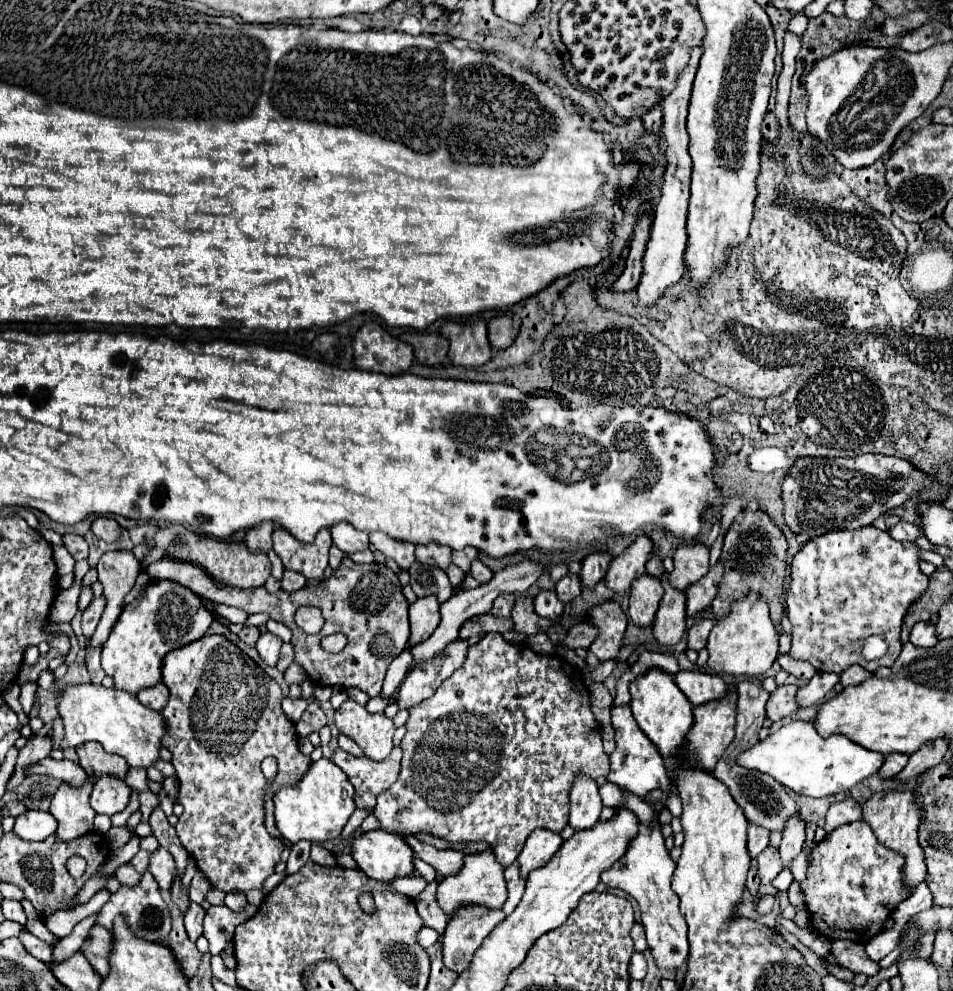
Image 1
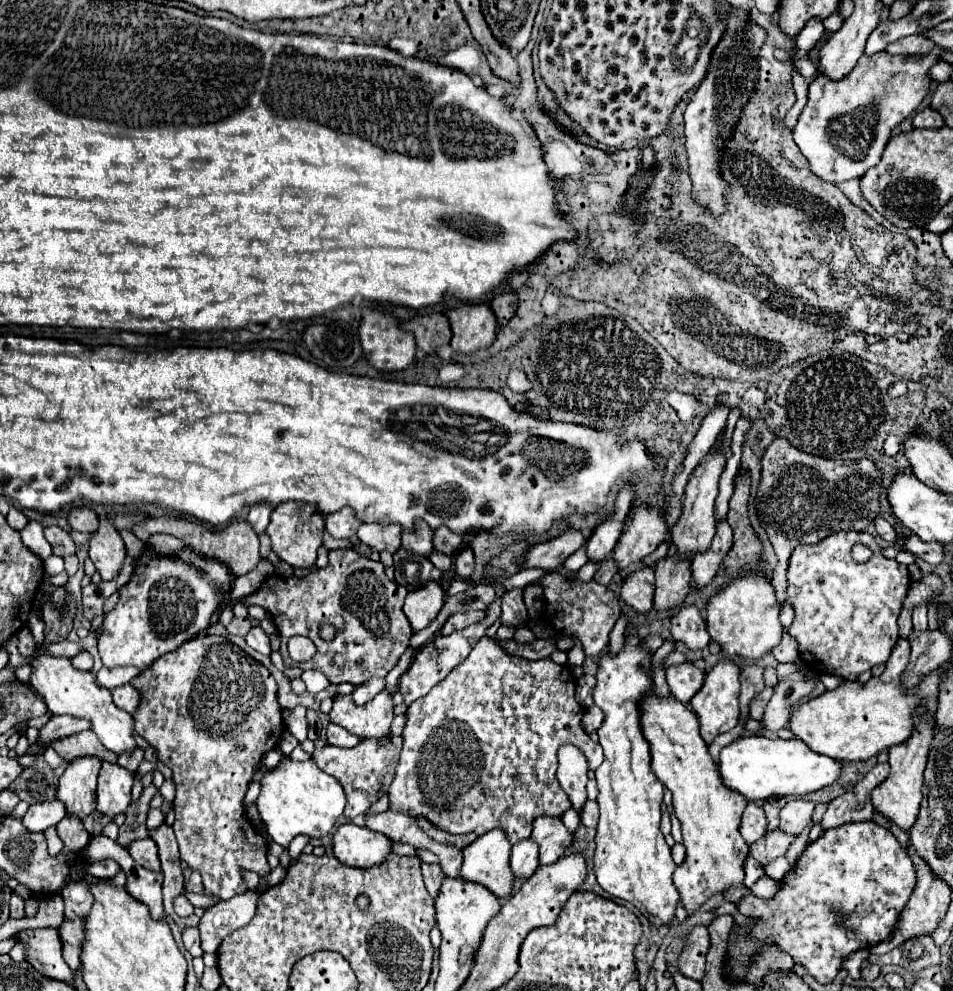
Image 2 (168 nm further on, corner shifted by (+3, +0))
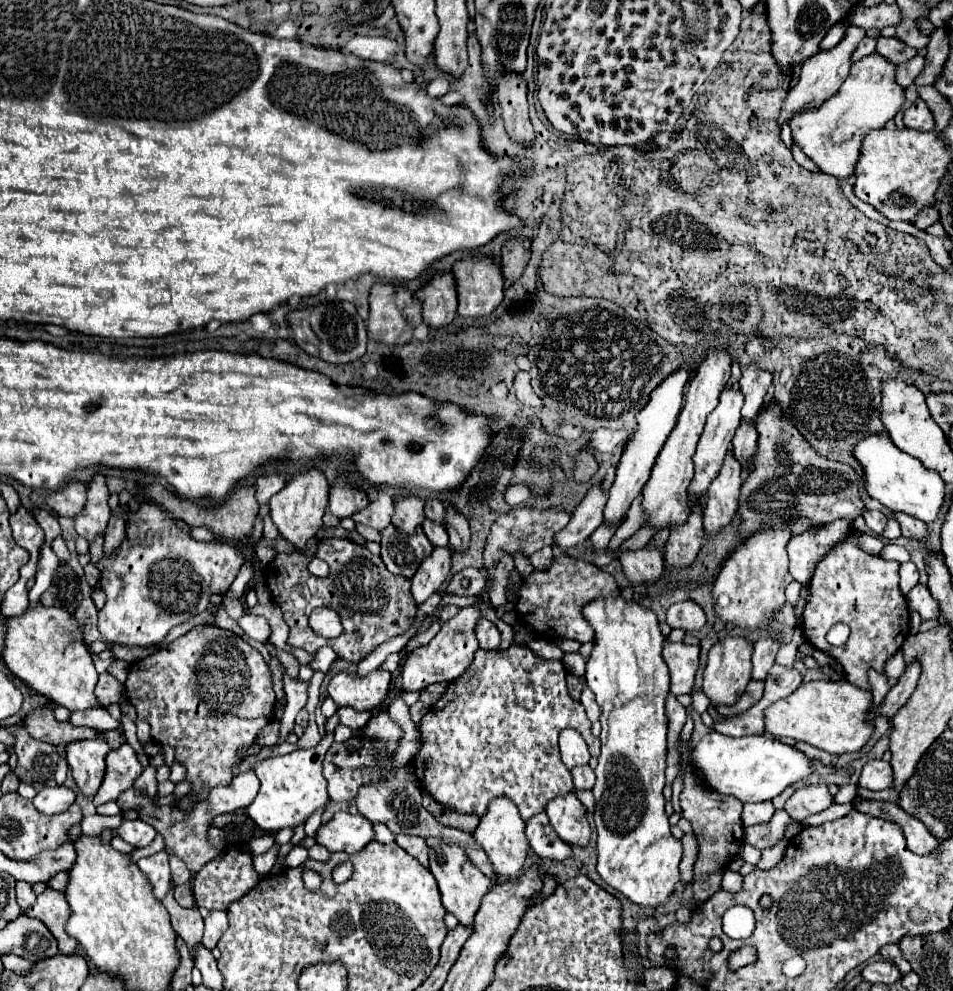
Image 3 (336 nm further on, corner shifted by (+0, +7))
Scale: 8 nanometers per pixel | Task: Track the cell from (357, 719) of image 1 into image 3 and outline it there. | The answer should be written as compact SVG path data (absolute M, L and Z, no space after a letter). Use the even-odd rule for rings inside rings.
M375 669L367 673L365 677L357 673L339 671L329 681L327 693L329 697L333 697L333 701L339 707L353 707L357 711L369 711L369 709L379 707L385 701L389 683L391 683L391 673L383 669Z

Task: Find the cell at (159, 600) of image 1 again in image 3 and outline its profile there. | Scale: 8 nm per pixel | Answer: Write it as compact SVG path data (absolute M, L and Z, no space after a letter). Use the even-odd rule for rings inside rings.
M141 503L139 509L129 513L125 523L125 539L121 541L117 553L101 557L97 569L101 579L97 587L105 591L107 601L99 611L99 631L109 643L123 645L153 645L159 643L171 627L185 623L189 617L205 611L209 607L209 597L213 591L225 591L237 577L245 555L239 547L225 541L195 541L185 533L173 519L155 503Z

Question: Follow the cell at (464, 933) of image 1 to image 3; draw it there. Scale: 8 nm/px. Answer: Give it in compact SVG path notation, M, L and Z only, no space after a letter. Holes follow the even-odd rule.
M443 841L437 847L429 847L429 871L437 879L437 885L439 885L439 891L441 891L441 901L443 901L445 909L449 913L453 913L459 919L459 923L471 925L473 917L475 917L475 913L479 909L481 899L493 887L493 881L489 877L485 877L467 859L467 853L459 845L455 845L455 843L443 843Z

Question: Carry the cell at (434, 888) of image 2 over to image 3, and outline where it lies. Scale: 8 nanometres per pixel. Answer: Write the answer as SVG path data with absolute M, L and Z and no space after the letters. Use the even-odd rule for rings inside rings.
M397 835L395 841L397 841L397 845L399 845L401 849L405 849L407 853L411 853L417 861L421 861L421 863L427 867L429 861L427 861L427 843L425 843L425 839L421 839L421 837Z

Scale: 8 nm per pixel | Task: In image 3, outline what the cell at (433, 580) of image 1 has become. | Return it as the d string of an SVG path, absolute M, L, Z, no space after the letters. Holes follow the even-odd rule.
M395 525L381 531L381 559L395 575L411 579L419 563L431 555L431 551L433 545L421 527L417 527L413 535L403 535Z

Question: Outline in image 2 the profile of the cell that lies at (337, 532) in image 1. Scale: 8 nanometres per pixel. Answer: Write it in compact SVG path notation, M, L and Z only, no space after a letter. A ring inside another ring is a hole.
M344 508L334 514L326 514L324 522L328 534L334 538L352 538L356 536L356 530L360 526L360 522L354 518L354 512L350 508Z

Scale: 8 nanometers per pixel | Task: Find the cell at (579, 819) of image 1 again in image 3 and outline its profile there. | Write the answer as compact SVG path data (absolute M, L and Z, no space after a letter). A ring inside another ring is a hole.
M565 729L559 735L559 747L561 747L561 757L563 763L571 769L575 765L587 765L589 763L589 749L583 737L575 729Z

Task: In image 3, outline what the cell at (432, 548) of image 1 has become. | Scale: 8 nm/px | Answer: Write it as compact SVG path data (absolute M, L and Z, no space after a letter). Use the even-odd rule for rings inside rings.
M415 495L407 497L395 497L395 515L393 515L393 525L403 531L403 533L413 533L415 527L419 527L425 519L423 513L423 499Z

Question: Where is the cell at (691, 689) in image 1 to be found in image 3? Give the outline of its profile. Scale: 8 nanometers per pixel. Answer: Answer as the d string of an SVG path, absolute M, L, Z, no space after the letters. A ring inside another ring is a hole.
M665 641L663 643L663 659L669 667L671 693L673 695L691 693L695 675L699 669L699 645Z

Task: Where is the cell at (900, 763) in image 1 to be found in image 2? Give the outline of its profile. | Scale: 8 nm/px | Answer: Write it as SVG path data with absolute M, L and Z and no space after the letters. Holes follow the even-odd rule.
M876 764L854 788L854 800L848 802L848 792L834 798L828 804L826 814L822 816L822 830L828 828L838 828L842 824L848 822L864 822L864 820L872 820L874 810L870 804L870 792L872 788L876 788L880 782L884 782L890 774L890 764Z

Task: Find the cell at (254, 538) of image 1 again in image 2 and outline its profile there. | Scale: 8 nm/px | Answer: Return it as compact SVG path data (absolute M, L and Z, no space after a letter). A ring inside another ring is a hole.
M252 506L250 514L246 516L248 524L256 530L258 536L266 532L266 528L268 528L268 524L270 524L270 514L272 514L272 510L270 510L268 506Z

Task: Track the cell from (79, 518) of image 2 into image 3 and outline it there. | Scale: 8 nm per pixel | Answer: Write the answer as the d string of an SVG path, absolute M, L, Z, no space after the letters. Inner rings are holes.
M71 479L71 483L67 483L67 487L47 493L47 497L45 497L47 505L57 515L63 515L63 517L75 517L77 513L81 513L85 499L87 499L87 487L77 479Z

